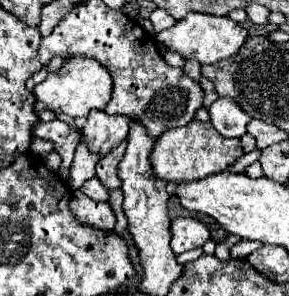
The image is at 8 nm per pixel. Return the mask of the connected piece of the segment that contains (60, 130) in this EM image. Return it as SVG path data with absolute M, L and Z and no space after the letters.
M52 119L52 121L36 121L32 125L32 135L40 137L40 139L48 139L54 143L56 153L62 157L60 177L64 179L64 185L70 187L68 171L70 171L70 165L74 159L74 149L80 141L80 133L74 131L72 127L68 127L66 123L62 123L60 119Z

